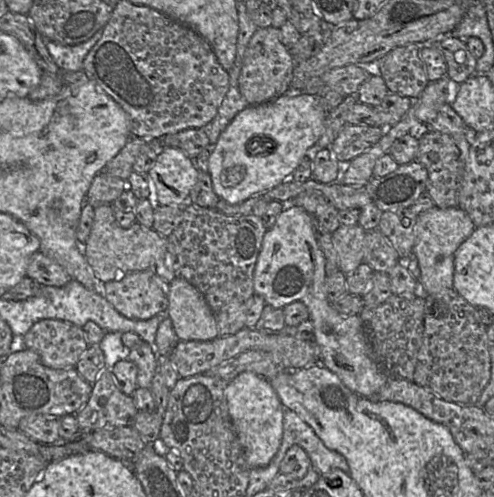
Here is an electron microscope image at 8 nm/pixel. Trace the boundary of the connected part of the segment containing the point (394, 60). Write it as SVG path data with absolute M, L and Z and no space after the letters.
M411 43L399 46L377 59L377 75L381 75L390 93L417 99L428 85L426 66L421 58L425 43Z

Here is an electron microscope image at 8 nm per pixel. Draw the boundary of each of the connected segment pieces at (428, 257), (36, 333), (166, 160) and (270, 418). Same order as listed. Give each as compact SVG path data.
M434 206L417 216L413 254L419 263L419 285L425 295L453 289L454 254L475 228L467 213L459 207L441 209Z
M42 319L36 322L24 335L26 348L35 351L41 362L53 369L75 368L80 355L88 348L81 327L63 320Z
M164 147L149 170L159 205L181 205L198 180L198 171L180 149Z
M242 372L228 382L224 394L228 412L250 468L264 467L277 453L283 437L284 406L270 382L254 372Z

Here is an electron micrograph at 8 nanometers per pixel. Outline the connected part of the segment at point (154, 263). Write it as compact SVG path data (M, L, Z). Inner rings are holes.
M111 205L94 207L94 220L84 245L84 256L94 276L103 283L120 278L126 273L141 270L151 270L168 283L175 278L171 257L167 251L167 238L155 229L147 228L138 222L129 228L120 227Z

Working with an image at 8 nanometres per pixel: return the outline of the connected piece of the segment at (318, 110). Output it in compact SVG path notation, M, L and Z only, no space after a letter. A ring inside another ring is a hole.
M289 90L275 99L258 105L250 105L240 111L220 134L208 160L214 192L230 204L238 204L258 192L269 191L286 180L296 170L306 152L314 146L323 133L327 111L316 95L303 94L301 90Z

